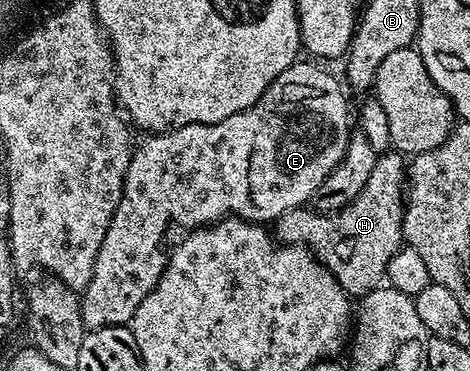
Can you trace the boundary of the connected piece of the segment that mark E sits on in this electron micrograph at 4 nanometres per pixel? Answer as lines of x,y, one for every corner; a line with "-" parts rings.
296,59
289,68
285,71
281,71
281,75
277,75
277,79
273,79
273,83
263,92
257,99
257,103
253,103
249,107
245,107
245,111
237,111
237,115
229,115
229,119
221,119
217,123
193,123
192,125
186,125
180,129
171,129
168,133
156,133
154,135
148,136
146,139
148,141
138,142
137,148
132,152
131,162
129,163
129,171
125,171
125,183
123,184
123,190
121,191
121,203
117,203
117,211
113,215
113,223
109,223
109,231
105,231
105,240
101,243
101,251
97,251
97,263
93,265
93,275
89,279
86,289
82,290
81,293
81,315
83,316
84,326
88,330
92,329
103,329
107,325
121,325
126,326
133,319
133,315
137,311
137,307
141,307
141,299
145,299
145,295
149,295
149,291
153,291
153,287
157,287
157,283
161,279
163,274
163,268
167,265
167,259
169,256
168,250
165,248
163,250
163,240
167,237
167,228
170,227
171,221
176,221
179,225
187,225
186,227
202,227
205,225
214,225
216,221
222,221
225,217
242,217
244,221
253,221
256,223
274,223
278,217
285,215
285,211
290,209
298,209
300,207
306,206
308,202
312,200
315,196
315,192
321,187
321,183
325,183
325,179
329,179
329,175
332,171
336,169
341,163
341,159
345,155
347,150
347,138
351,136
353,132
353,125
347,122
347,97
343,94
344,86
341,84
339,86
339,81
331,73
326,73
322,69
322,64
312,63
310,60
303,61
304,59

